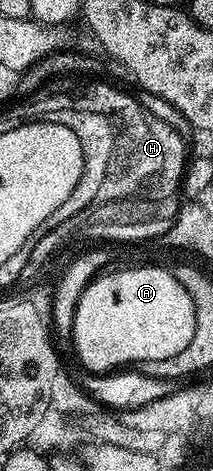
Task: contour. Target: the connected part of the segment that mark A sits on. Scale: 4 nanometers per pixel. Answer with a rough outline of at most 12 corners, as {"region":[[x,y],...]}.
{"region":[[166,268],[92,279],[71,344],[82,369],[169,360],[195,334]]}

